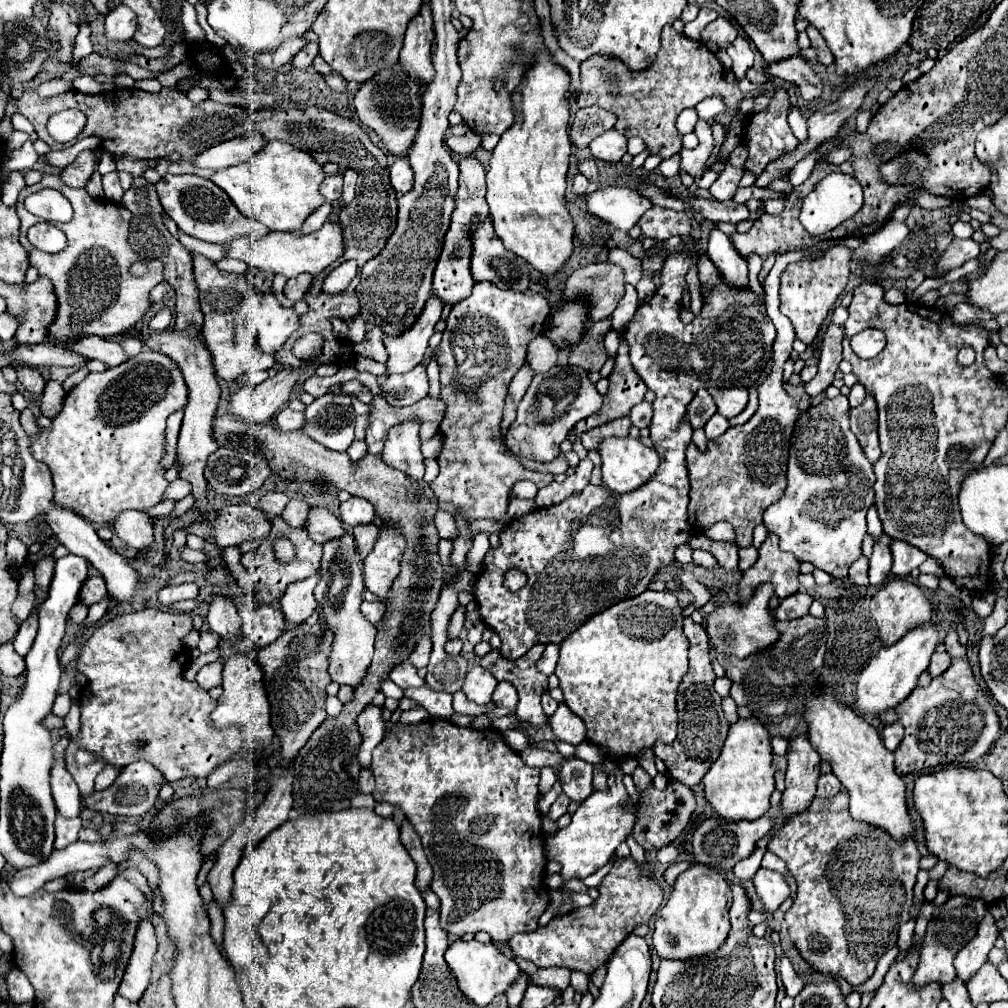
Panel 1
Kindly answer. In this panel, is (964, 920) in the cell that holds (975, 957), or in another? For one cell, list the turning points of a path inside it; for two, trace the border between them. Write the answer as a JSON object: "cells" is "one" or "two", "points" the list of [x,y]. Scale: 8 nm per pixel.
{"cells":"two","points":[[957,977],[954,966],[956,954],[974,938],[979,928],[979,923],[988,909]]}

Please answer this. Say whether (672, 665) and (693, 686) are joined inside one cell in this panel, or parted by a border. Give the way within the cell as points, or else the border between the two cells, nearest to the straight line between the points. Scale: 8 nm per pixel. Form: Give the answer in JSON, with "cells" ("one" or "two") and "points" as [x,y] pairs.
{"cells":"two","points":[[676,738],[679,735],[677,699],[680,684],[683,684],[684,676],[686,676],[689,670],[689,640],[686,638],[683,629],[685,617]]}

